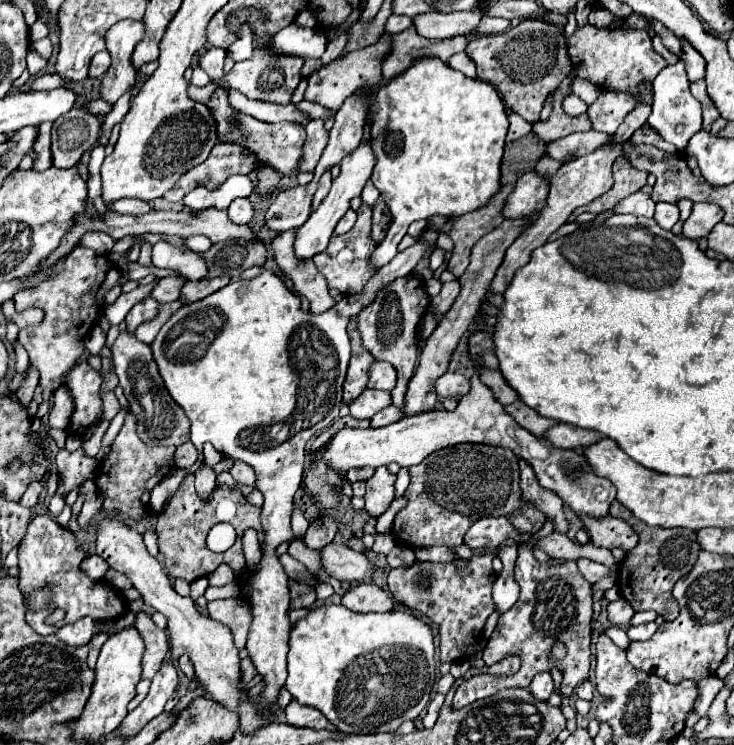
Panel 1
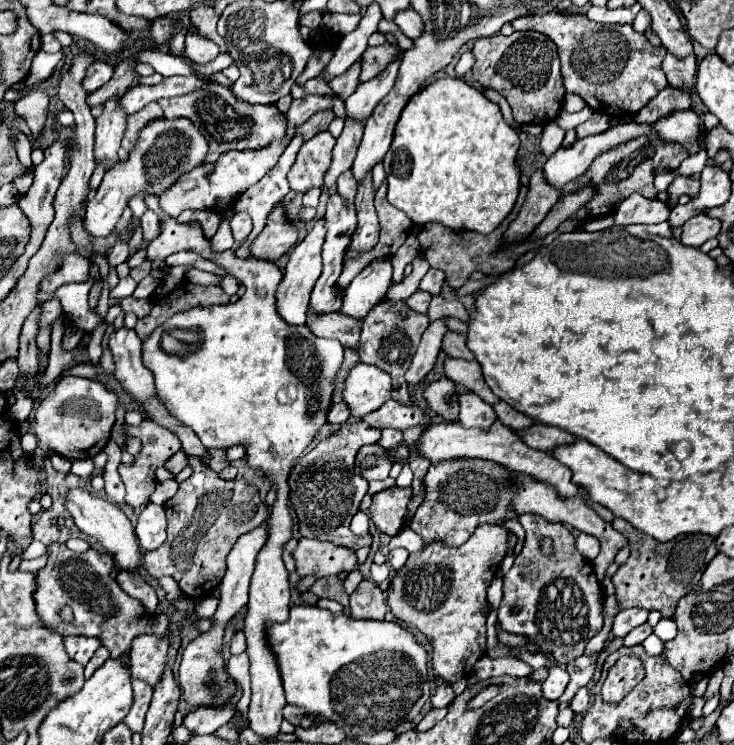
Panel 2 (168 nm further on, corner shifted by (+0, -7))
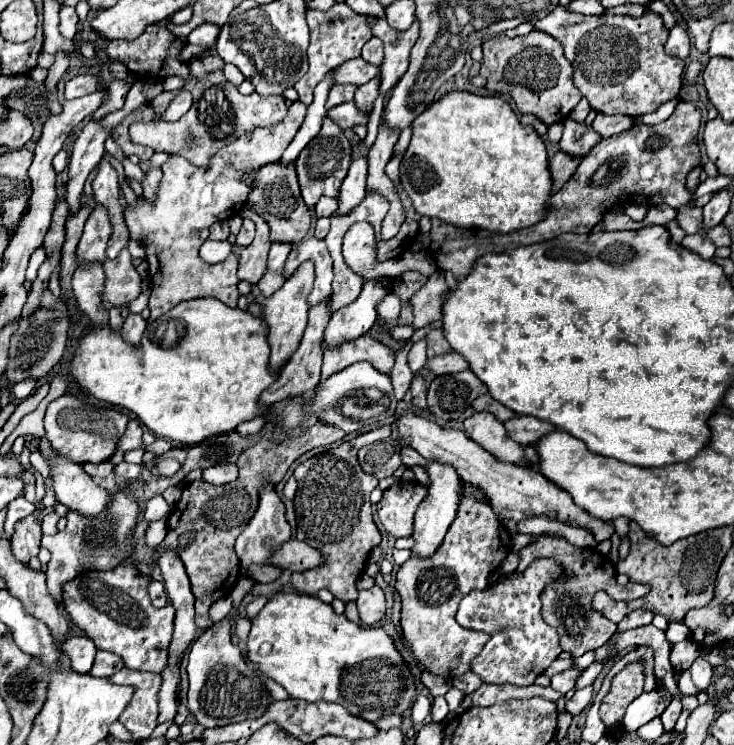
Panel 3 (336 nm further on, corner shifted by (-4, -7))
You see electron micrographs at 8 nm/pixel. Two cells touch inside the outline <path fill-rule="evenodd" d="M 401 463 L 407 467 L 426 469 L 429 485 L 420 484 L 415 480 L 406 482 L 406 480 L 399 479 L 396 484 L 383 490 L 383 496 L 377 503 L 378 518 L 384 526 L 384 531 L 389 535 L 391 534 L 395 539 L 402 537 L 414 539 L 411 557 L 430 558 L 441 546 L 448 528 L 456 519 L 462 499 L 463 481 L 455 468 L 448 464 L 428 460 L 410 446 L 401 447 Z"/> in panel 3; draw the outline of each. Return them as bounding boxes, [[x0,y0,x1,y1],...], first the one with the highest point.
[[401,446,463,558],[377,479,429,539]]

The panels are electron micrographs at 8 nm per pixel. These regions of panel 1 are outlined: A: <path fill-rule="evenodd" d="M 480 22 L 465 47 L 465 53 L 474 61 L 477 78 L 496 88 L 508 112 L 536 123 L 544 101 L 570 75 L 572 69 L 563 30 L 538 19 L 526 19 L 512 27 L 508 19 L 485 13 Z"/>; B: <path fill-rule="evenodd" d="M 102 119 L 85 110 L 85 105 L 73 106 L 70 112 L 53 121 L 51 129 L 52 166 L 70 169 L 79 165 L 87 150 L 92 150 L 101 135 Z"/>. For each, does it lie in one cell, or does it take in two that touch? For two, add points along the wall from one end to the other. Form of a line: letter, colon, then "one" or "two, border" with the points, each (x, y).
A: two, border (511, 27), (497, 34), (476, 34), (473, 36)
B: one

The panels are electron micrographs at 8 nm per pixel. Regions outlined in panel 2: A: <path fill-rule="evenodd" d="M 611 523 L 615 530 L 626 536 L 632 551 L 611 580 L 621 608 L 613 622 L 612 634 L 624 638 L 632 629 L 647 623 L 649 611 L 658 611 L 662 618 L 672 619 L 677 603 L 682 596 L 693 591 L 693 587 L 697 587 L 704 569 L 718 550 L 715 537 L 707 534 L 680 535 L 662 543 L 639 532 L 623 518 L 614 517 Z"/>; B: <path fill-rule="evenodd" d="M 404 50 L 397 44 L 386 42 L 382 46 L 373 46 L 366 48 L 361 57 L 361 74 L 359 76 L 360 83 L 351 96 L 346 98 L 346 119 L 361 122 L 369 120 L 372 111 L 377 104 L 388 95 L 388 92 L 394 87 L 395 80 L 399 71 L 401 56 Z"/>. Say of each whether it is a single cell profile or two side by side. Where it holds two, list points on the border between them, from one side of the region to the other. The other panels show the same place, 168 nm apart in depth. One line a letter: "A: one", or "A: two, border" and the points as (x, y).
A: two, border (621, 610), (624, 608), (642, 608), (648, 611)
B: two, border (400, 60), (392, 60), (375, 76), (360, 82)

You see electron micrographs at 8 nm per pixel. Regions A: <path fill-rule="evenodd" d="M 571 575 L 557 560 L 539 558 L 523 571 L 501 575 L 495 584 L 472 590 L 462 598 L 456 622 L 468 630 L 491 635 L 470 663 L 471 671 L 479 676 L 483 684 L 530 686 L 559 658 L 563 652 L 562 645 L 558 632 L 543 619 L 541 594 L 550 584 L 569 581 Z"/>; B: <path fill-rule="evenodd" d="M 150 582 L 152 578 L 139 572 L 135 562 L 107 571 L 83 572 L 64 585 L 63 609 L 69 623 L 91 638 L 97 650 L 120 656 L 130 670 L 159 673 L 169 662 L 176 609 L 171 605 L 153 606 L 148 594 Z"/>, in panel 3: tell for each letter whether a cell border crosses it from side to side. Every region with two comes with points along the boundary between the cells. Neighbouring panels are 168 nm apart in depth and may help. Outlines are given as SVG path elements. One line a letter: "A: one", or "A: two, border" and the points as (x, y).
A: one
B: one

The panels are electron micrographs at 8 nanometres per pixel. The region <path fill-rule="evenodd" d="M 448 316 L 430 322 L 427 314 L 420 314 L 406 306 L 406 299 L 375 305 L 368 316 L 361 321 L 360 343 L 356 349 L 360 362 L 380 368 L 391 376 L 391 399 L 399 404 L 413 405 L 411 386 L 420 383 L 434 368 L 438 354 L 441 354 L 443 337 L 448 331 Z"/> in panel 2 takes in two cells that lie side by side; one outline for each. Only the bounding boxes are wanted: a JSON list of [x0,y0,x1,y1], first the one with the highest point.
[[356,299,430,405],[405,316,448,385]]

